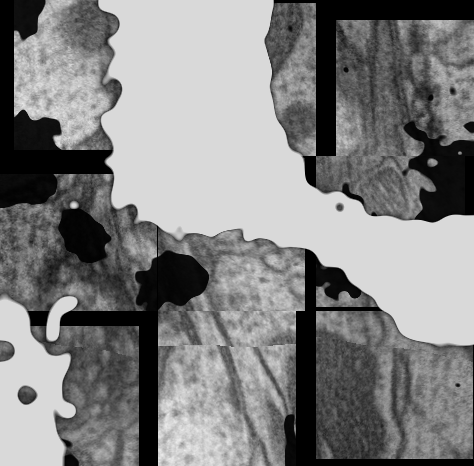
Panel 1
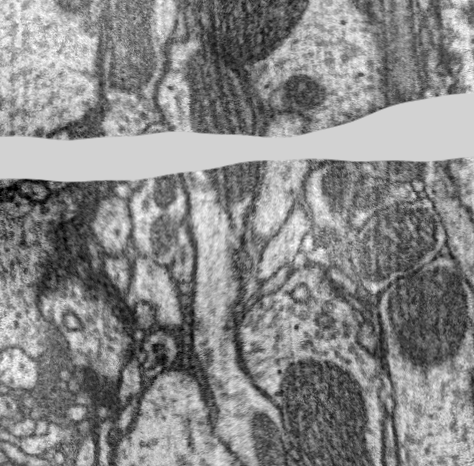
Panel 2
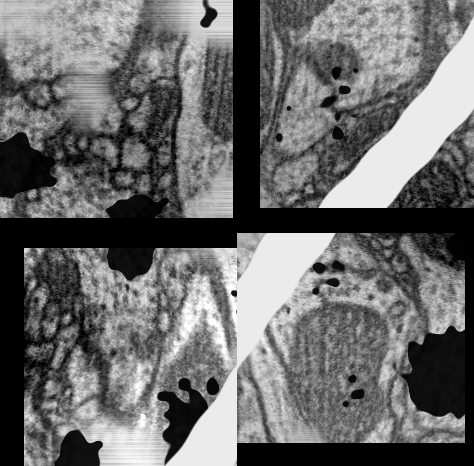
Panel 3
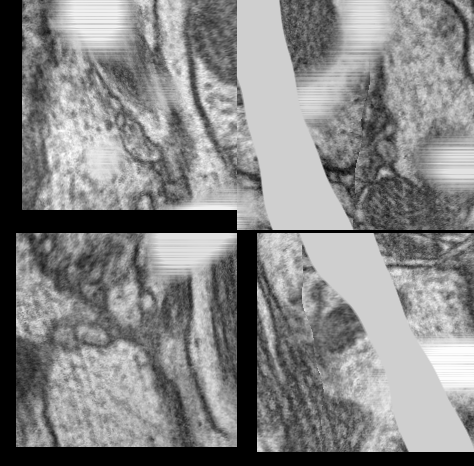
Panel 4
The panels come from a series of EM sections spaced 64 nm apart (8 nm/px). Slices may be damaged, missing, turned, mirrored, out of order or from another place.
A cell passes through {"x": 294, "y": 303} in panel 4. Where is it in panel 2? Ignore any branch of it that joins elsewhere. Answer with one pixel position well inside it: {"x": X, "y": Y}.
{"x": 285, "y": 170}

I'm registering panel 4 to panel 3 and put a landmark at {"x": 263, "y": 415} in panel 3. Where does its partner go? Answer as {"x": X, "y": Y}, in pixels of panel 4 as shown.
{"x": 154, "y": 16}

